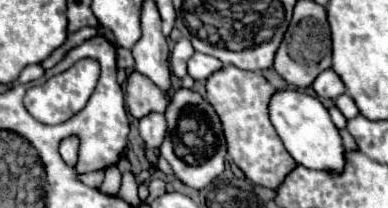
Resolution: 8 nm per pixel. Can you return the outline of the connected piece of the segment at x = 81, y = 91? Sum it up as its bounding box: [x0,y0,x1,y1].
[24,59,100,125]

